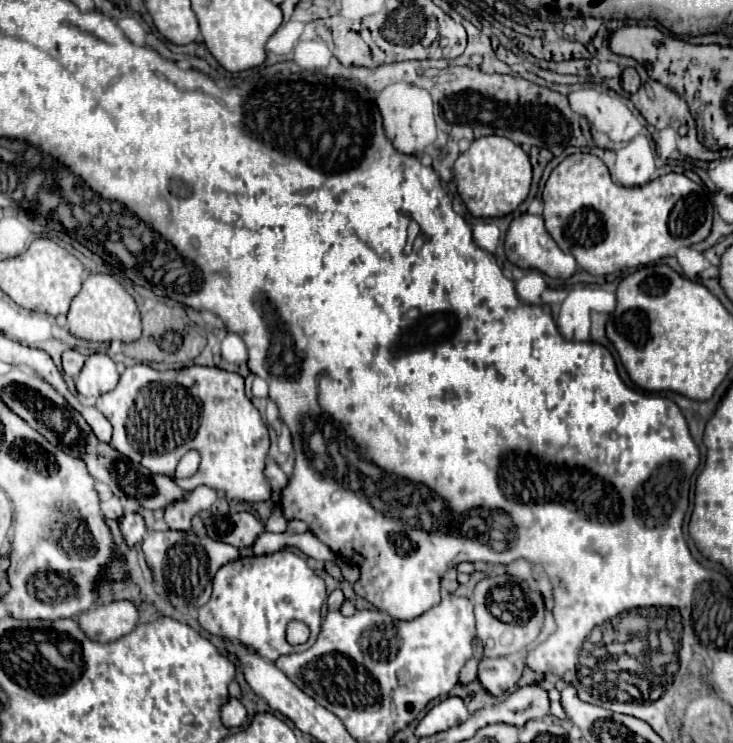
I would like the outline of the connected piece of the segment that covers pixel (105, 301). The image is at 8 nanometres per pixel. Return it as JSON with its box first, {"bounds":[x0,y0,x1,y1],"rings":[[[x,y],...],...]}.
{"bounds":[68,273,142,343],"rings":[[[98,273],[98,275],[90,275],[82,283],[80,293],[72,299],[68,311],[68,329],[74,337],[92,343],[104,343],[104,341],[132,343],[140,339],[142,323],[140,323],[140,311],[132,295],[114,277]]]}

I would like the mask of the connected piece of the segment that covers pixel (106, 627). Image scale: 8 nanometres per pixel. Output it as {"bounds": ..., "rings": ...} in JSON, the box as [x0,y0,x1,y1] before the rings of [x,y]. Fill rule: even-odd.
{"bounds":[80,601,138,643],"rings":[[[112,601],[88,609],[80,617],[80,627],[94,641],[106,643],[128,635],[138,625],[138,607],[132,601]]]}

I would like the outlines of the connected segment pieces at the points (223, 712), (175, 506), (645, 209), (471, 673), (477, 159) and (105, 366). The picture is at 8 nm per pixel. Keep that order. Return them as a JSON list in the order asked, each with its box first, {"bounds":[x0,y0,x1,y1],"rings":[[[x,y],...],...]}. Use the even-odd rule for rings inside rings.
[{"bounds":[220,697,248,727],"rings":[[[228,697],[222,705],[220,705],[220,717],[222,717],[222,723],[226,727],[240,727],[246,723],[248,715],[242,707],[242,703],[234,697]]]},{"bounds":[164,485,218,531],"rings":[[[204,485],[188,491],[182,499],[174,501],[172,505],[168,505],[164,509],[164,519],[168,523],[170,529],[178,529],[178,531],[188,531],[190,529],[190,521],[196,513],[210,509],[212,503],[218,499],[214,489],[208,489]]]},{"bounds":[544,153,714,275],"rings":[[[590,153],[568,155],[548,177],[544,191],[544,223],[558,247],[574,255],[576,263],[590,275],[608,275],[626,267],[648,265],[674,255],[680,247],[700,243],[712,229],[714,211],[708,193],[686,175],[668,173],[642,187],[622,187],[610,179],[608,167]]]},{"bounds":[458,657,476,683],"rings":[[[474,657],[466,661],[466,665],[462,667],[462,671],[460,671],[458,679],[460,679],[462,683],[468,683],[468,681],[476,679],[476,659],[474,659]]]},{"bounds":[454,135,532,217],"rings":[[[488,135],[476,139],[466,153],[462,153],[454,163],[454,177],[458,193],[474,217],[502,217],[512,213],[530,191],[532,165],[528,155],[520,145],[512,143],[506,137]]]},{"bounds":[76,353,118,397],"rings":[[[94,353],[86,359],[86,365],[76,381],[78,393],[86,397],[100,397],[112,391],[118,385],[118,367],[116,363],[102,353]]]}]

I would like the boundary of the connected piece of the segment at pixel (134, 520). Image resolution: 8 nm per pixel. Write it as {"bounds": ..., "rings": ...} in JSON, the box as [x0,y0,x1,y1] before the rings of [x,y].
{"bounds":[120,513,146,549],"rings":[[[128,513],[120,519],[120,531],[122,531],[122,541],[128,549],[132,549],[136,543],[142,541],[146,527],[144,527],[144,519],[138,513]]]}

